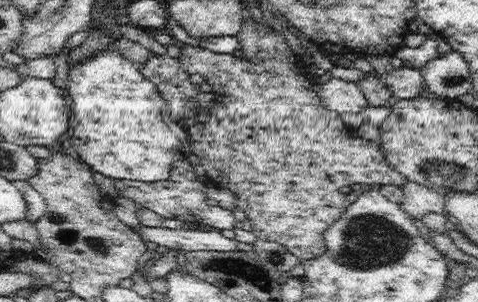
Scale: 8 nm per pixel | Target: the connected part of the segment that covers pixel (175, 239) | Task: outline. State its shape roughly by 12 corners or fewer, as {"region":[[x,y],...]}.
{"region":[[134,229],[144,241],[189,251],[234,251],[235,239],[207,229]]}

